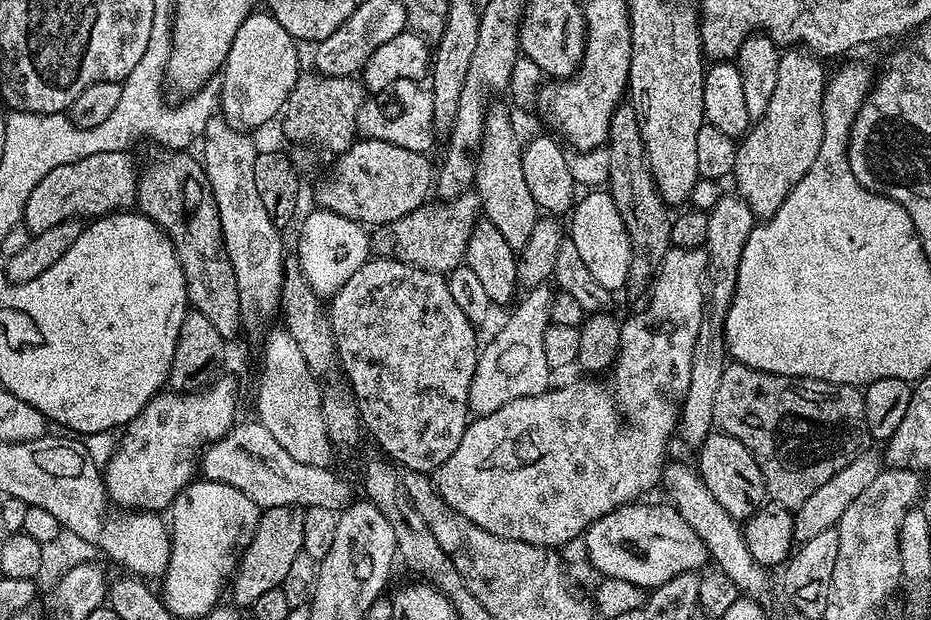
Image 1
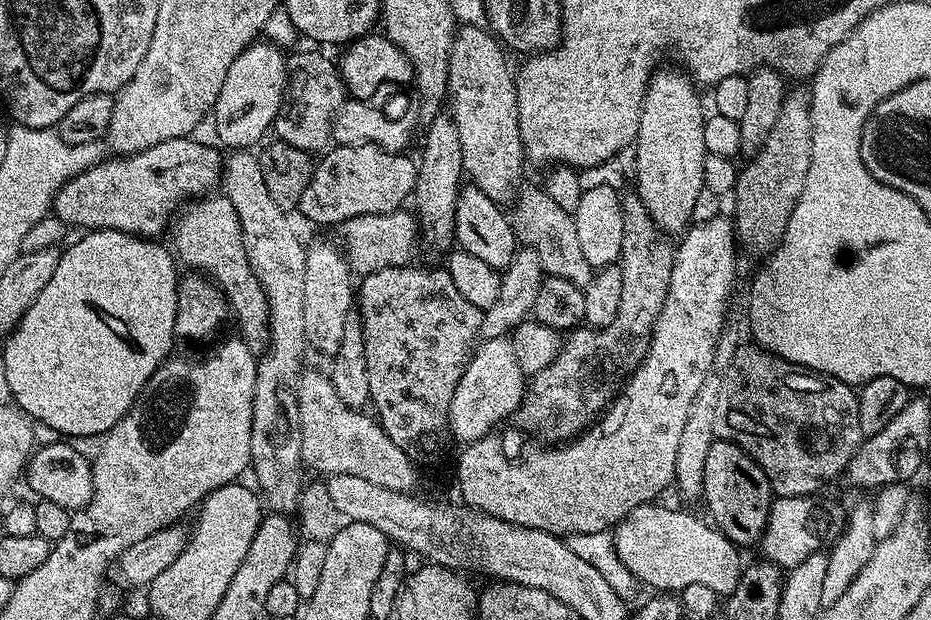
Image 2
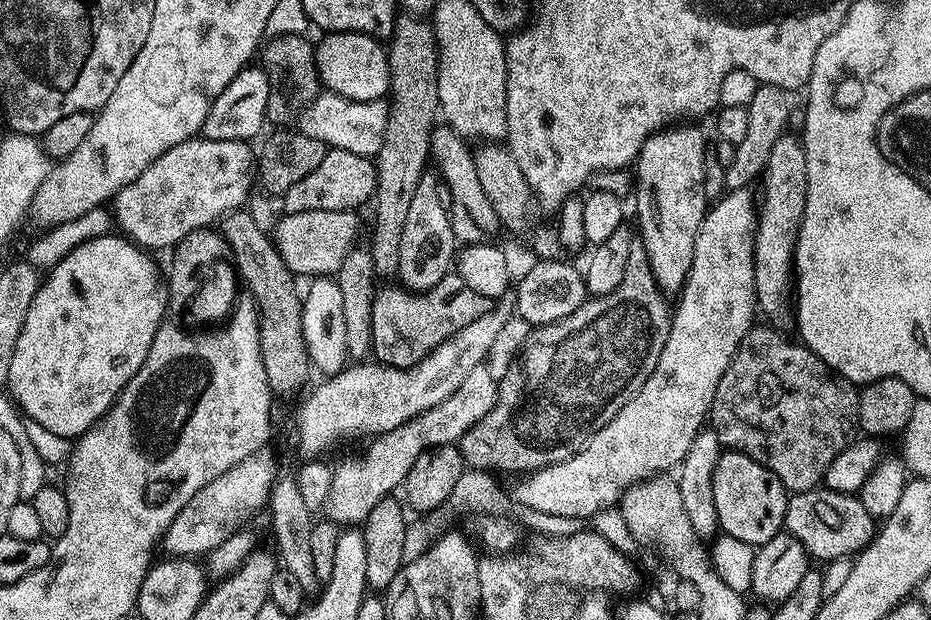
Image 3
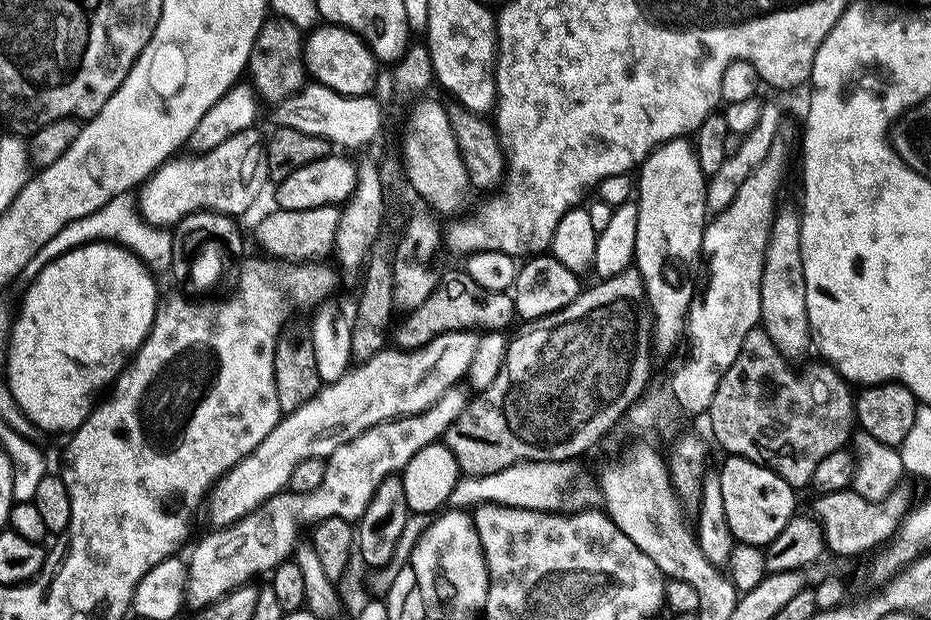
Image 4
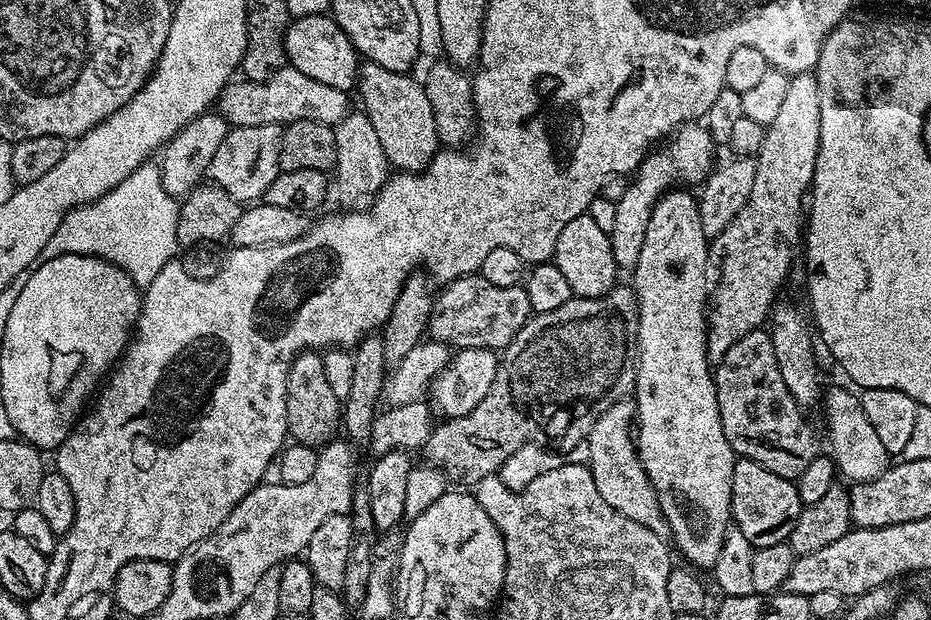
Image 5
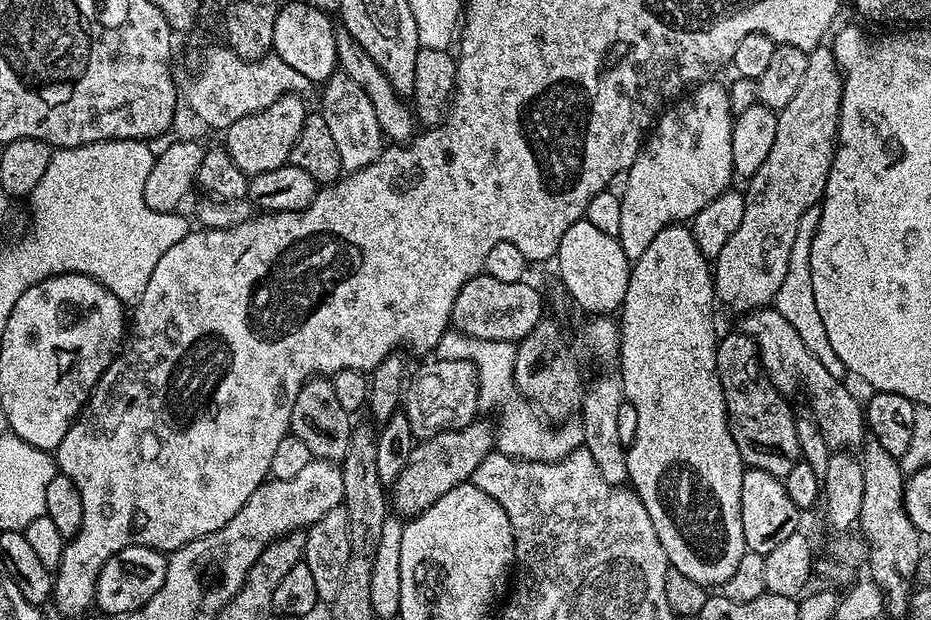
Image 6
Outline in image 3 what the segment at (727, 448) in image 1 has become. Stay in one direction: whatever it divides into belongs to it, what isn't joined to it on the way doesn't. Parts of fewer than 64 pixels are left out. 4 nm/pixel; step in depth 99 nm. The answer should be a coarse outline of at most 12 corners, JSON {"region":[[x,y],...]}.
{"region":[[739,450],[714,466],[719,531],[759,546],[784,528],[789,491]]}

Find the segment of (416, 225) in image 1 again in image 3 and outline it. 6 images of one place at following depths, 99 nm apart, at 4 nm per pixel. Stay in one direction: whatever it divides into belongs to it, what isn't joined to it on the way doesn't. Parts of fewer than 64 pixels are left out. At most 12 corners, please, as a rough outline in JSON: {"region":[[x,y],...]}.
{"region":[[355,211],[285,213],[276,247],[296,276],[335,275]]}

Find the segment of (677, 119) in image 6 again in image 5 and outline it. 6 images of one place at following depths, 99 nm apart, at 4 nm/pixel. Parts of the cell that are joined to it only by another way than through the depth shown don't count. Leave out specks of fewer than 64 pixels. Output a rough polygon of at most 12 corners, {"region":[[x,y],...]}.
{"region":[[681,124],[649,151],[616,202],[617,269],[635,269],[652,209],[677,186],[703,185],[714,143]]}

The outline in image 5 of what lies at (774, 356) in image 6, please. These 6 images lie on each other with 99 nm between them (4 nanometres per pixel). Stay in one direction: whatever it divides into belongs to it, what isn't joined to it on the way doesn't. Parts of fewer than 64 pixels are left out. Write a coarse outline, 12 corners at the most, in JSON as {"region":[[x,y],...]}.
{"region":[[827,389],[830,455],[843,479],[869,484],[890,467],[859,395]]}

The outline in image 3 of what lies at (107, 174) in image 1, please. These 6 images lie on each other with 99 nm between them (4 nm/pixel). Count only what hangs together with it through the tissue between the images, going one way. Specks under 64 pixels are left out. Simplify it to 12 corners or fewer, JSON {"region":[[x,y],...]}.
{"region":[[193,138],[114,197],[145,250],[249,203],[247,140]]}

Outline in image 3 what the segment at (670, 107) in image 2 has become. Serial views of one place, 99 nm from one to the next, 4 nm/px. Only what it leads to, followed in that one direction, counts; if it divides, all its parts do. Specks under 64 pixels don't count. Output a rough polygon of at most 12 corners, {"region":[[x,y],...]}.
{"region":[[669,126],[634,161],[639,239],[679,293],[709,200],[704,136]]}

